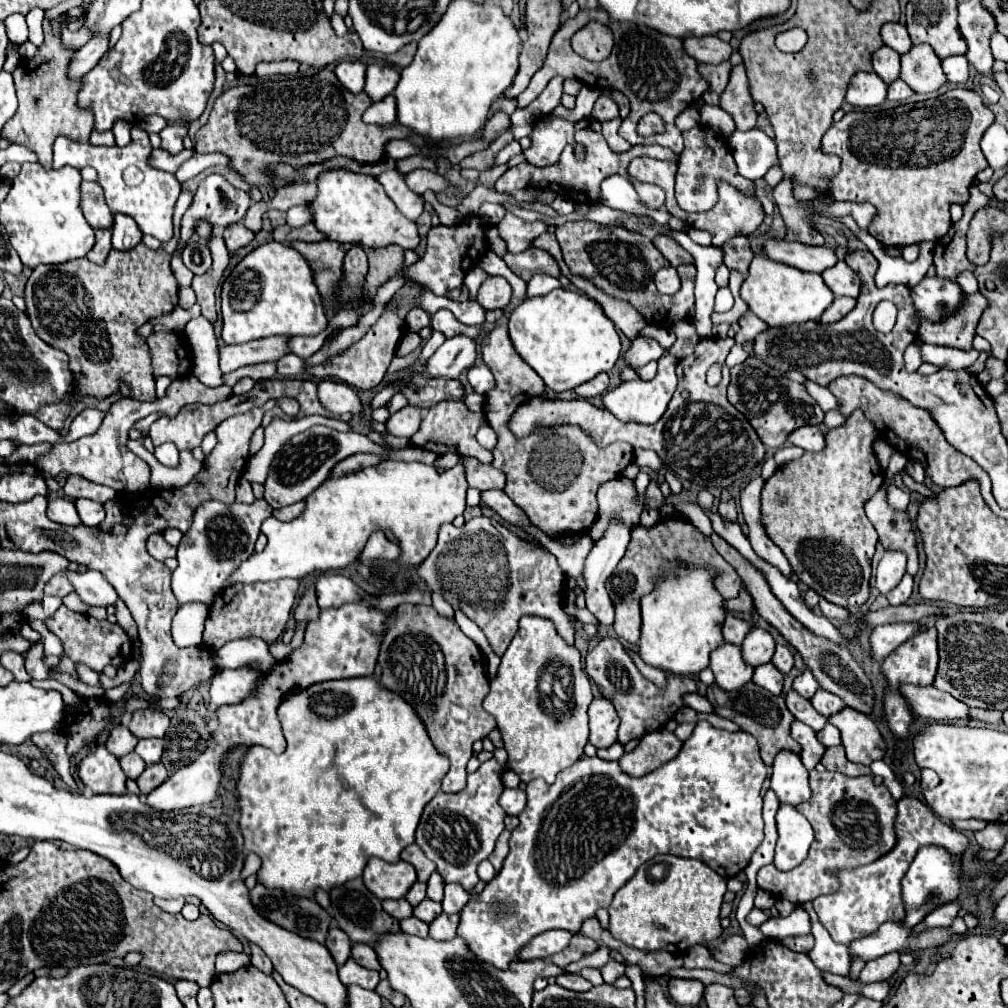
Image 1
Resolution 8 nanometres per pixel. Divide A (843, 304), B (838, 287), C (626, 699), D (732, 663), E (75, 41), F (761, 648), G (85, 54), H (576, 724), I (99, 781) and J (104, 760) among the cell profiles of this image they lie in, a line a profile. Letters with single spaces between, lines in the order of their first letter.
A
B
C
D
E
F
G
H
I J

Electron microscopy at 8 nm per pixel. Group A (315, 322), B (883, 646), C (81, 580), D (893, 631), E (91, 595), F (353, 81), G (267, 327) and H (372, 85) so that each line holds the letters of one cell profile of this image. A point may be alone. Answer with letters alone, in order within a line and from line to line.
A G
B D
C E
F
H

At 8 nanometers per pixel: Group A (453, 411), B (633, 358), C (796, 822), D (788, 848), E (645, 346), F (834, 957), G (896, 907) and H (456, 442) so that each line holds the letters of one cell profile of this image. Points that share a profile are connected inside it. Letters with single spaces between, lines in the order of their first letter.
A H
B E
C D
F
G

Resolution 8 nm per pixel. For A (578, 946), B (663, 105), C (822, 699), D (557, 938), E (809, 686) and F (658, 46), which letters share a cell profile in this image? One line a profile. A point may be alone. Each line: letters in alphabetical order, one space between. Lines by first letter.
A
B F
C
D
E

